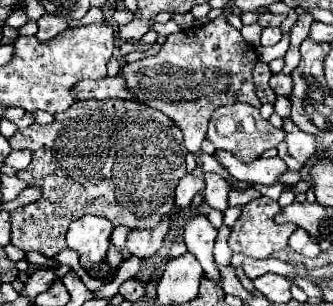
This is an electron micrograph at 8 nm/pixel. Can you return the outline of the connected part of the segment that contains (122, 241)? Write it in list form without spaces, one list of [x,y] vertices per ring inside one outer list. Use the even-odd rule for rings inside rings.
[[[118,226],[113,229],[111,235],[111,243],[123,254],[124,260],[131,257],[131,254],[126,249],[126,238],[129,231],[125,226]]]

